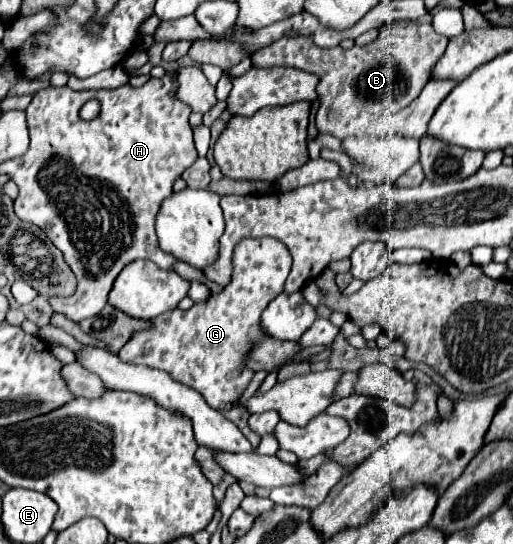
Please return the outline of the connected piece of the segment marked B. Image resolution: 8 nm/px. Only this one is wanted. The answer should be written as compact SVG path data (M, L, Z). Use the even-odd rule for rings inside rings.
M399 21L393 25L383 25L379 29L379 37L363 47L351 47L351 49L325 49L315 43L311 43L311 37L281 37L279 41L273 41L271 45L265 45L263 49L257 49L251 55L251 61L255 67L269 69L269 67L297 67L301 71L315 73L319 77L317 95L321 97L321 107L315 115L315 125L319 133L329 133L339 139L351 137L357 131L363 131L373 119L379 115L397 113L403 107L407 107L423 89L423 85L429 81L429 69L437 63L437 59L445 53L449 39L435 33L431 23L407 23Z

